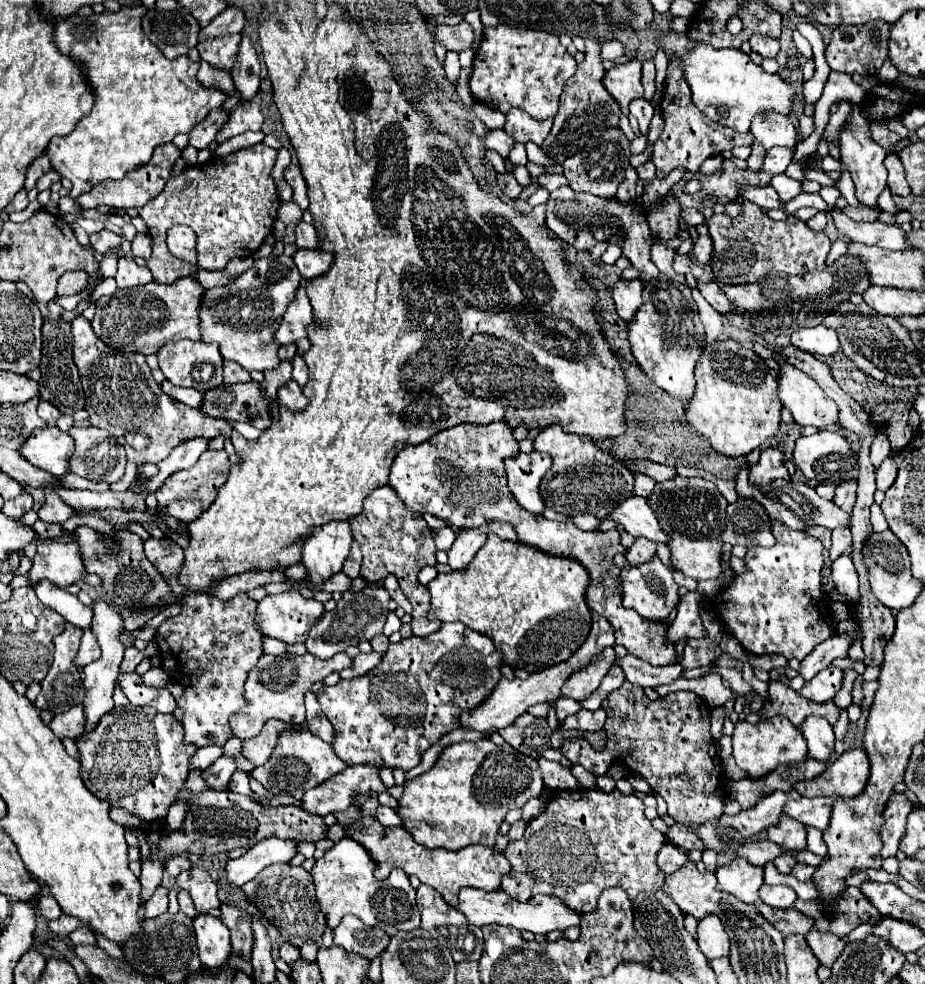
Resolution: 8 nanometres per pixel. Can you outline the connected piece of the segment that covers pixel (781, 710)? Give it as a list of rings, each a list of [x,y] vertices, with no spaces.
[[[771,681],[767,693],[769,695],[767,695],[765,705],[757,713],[749,713],[745,717],[749,723],[759,723],[761,719],[785,715],[799,729],[799,725],[809,715],[819,715],[819,717],[827,719],[831,725],[835,725],[835,721],[839,719],[839,715],[843,711],[841,707],[837,707],[833,703],[833,699],[827,703],[811,703],[805,697],[799,697],[799,693],[795,693],[789,685],[783,685],[781,681]]]

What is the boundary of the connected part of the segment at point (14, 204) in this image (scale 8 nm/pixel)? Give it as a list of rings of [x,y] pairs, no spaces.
[[[21,189],[17,195],[15,195],[15,199],[7,205],[7,213],[13,213],[13,211],[23,211],[25,207],[29,205],[29,199],[27,199],[27,191],[25,189]]]

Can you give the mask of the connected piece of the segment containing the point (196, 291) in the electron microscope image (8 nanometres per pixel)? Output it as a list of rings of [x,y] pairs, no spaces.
[[[191,275],[171,285],[151,281],[133,289],[117,289],[111,297],[101,297],[97,301],[97,313],[91,325],[97,337],[111,349],[151,355],[171,341],[199,339],[199,301],[203,301],[205,291],[207,289]]]

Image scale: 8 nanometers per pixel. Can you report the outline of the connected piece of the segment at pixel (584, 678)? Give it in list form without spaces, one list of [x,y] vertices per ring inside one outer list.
[[[613,647],[603,649],[603,653],[585,669],[577,669],[569,681],[563,687],[563,697],[571,697],[575,701],[581,701],[589,697],[603,681],[603,677],[609,673],[609,669],[615,665],[615,651]]]

